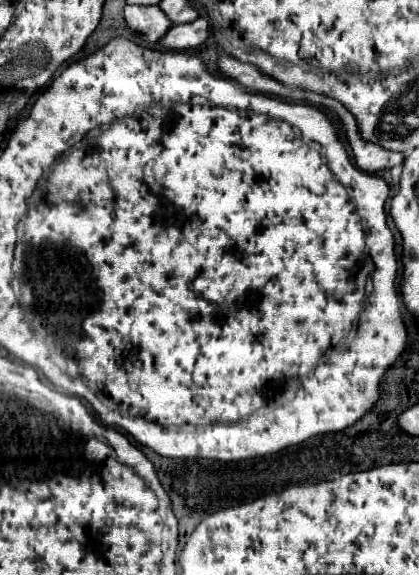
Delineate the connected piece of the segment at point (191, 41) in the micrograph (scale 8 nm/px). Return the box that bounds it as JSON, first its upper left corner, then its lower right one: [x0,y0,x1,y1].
[158,17,208,49]

